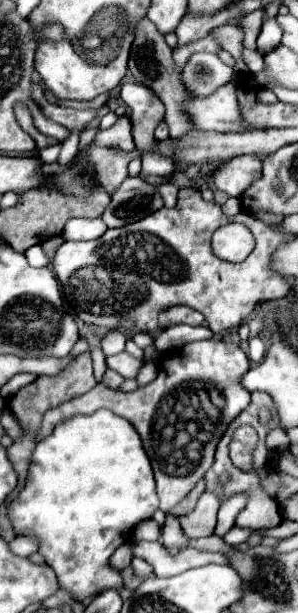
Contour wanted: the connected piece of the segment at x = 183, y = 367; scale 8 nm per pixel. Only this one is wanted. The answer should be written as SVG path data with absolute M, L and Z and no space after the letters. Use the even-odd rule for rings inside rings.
M212 338L190 342L182 346L174 358L176 360L158 360L158 376L144 388L118 392L104 384L96 384L90 392L52 408L42 420L36 442L50 436L56 424L72 416L94 414L100 408L116 412L130 420L138 430L154 468L160 510L168 512L204 478L208 468L214 464L214 452L226 428L250 404L250 392L240 384L240 378L250 370L250 360L238 344Z

